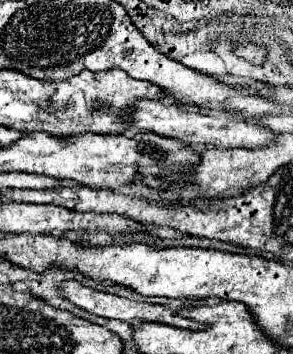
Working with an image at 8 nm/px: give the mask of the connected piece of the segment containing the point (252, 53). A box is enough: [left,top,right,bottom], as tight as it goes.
[236,43,264,63]

